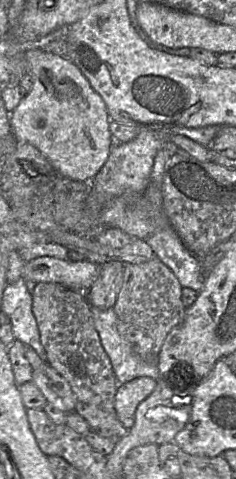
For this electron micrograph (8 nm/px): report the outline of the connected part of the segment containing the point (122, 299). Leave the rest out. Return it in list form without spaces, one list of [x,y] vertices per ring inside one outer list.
[[[155,255],[144,263],[126,263],[123,281],[113,309],[119,334],[144,361],[157,363],[167,334],[184,320],[186,307],[182,302],[182,286],[173,272]]]

